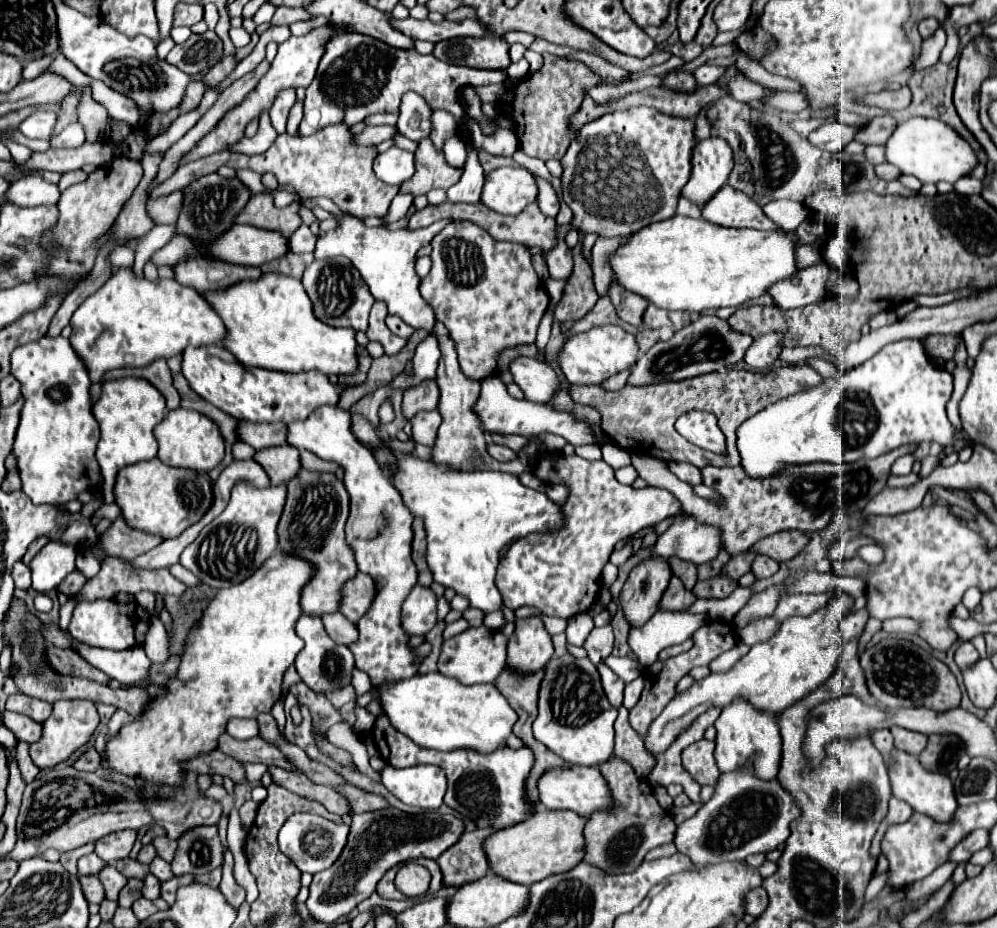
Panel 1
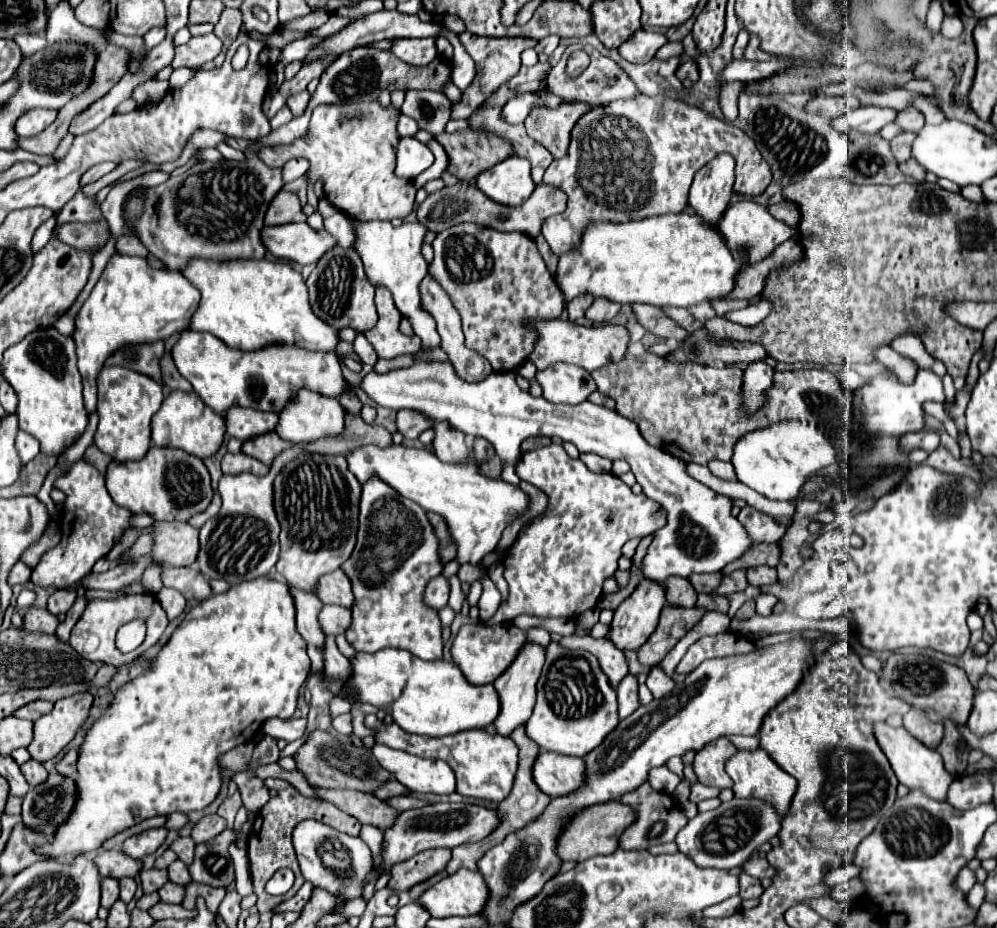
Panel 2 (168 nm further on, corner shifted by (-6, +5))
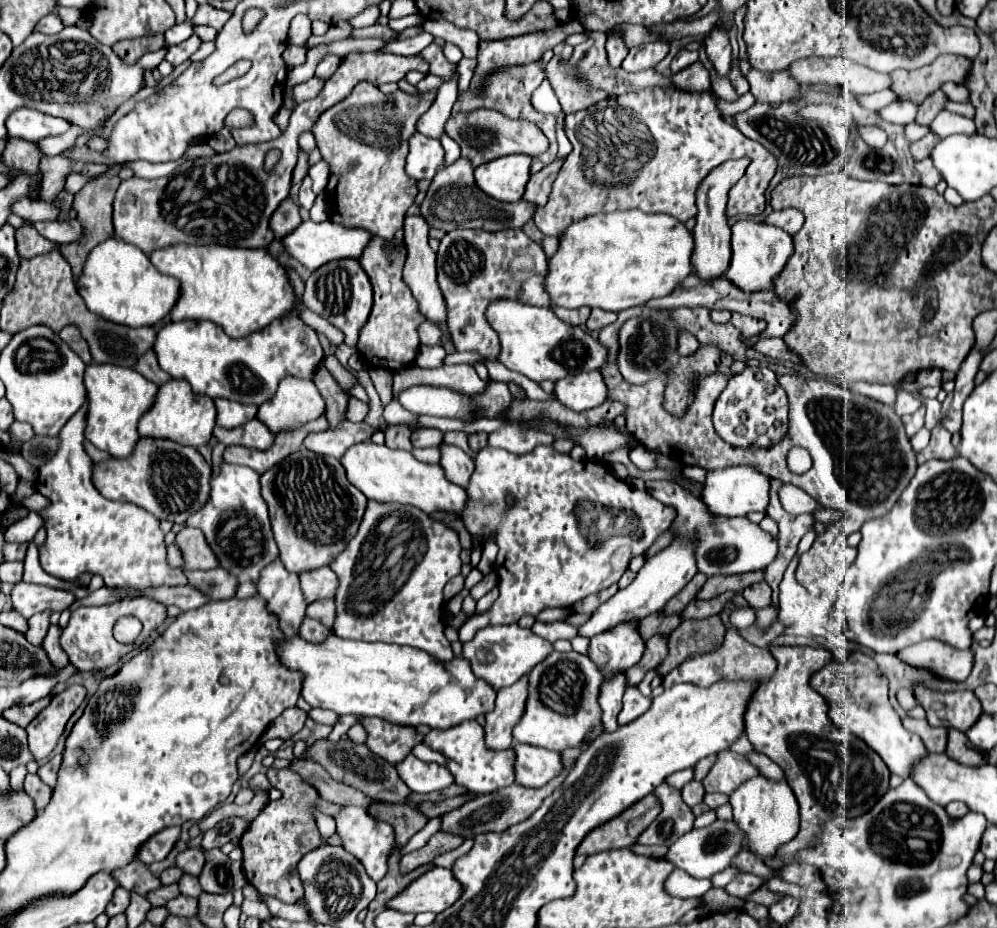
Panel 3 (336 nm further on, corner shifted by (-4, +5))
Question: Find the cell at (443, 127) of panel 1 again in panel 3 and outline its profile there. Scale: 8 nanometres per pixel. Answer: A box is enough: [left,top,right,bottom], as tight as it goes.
[470,20,584,92]

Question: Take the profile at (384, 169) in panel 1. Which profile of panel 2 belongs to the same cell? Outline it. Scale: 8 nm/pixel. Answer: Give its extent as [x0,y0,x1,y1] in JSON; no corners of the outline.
[396,138,434,180]

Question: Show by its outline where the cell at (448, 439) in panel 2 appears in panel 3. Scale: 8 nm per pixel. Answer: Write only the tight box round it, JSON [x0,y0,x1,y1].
[440,444,474,488]

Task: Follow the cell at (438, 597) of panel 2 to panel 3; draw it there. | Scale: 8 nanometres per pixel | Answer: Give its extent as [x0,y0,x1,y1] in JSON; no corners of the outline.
[444,576,464,600]

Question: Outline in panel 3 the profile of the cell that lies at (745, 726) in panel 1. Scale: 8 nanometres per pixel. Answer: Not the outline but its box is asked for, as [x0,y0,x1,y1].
[730,776,800,862]

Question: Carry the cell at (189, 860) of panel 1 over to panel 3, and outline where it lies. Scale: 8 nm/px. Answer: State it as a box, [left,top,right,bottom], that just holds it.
[200,848,246,894]

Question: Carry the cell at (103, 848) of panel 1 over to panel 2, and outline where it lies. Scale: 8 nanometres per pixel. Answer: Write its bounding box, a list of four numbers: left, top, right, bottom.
[122,828,166,860]

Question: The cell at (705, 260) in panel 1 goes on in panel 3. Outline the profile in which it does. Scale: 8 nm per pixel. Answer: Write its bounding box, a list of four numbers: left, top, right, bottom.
[544,210,692,312]

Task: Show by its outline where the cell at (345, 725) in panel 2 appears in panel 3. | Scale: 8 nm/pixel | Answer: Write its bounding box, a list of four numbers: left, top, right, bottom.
[308,708,338,724]

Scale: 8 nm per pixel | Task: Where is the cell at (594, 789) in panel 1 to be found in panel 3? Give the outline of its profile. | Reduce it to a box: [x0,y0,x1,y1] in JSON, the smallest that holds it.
[512,742,562,788]

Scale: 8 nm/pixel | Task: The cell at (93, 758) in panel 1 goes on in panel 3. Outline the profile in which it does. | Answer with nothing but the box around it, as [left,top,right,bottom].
[38,756,62,788]

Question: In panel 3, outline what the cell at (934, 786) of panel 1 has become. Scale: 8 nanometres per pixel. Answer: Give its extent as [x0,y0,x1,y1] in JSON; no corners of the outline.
[810,652,926,778]

